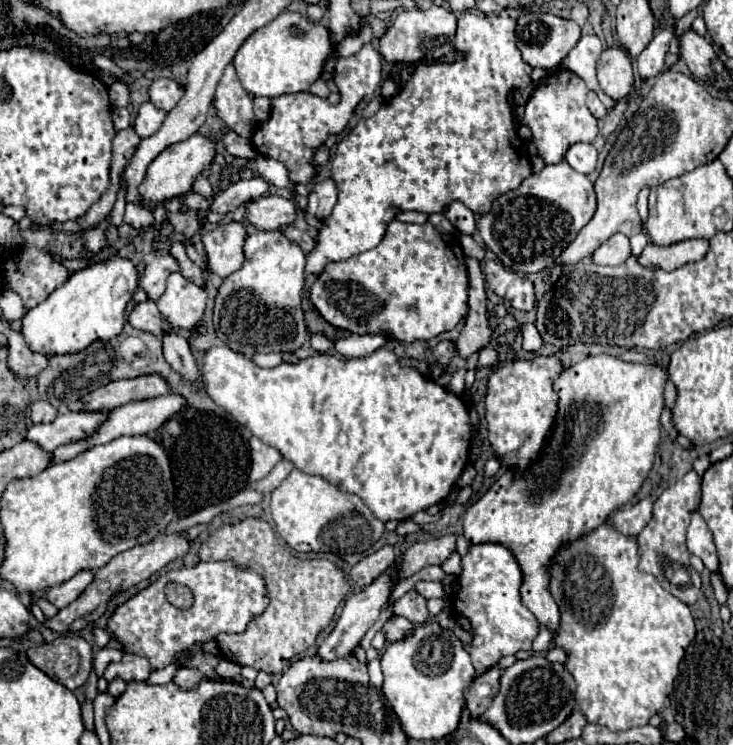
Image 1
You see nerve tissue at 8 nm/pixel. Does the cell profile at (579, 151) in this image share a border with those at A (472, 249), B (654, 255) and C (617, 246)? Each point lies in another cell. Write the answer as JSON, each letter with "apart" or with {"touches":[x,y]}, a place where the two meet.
{"A":"apart","B":"apart","C":"apart"}

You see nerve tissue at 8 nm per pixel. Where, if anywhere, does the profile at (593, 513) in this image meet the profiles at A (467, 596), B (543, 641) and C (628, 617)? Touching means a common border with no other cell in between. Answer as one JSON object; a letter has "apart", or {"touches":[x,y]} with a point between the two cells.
{"A":{"touches":[521,571]},"B":{"touches":[547,628]},"C":{"touches":[552,563]}}

